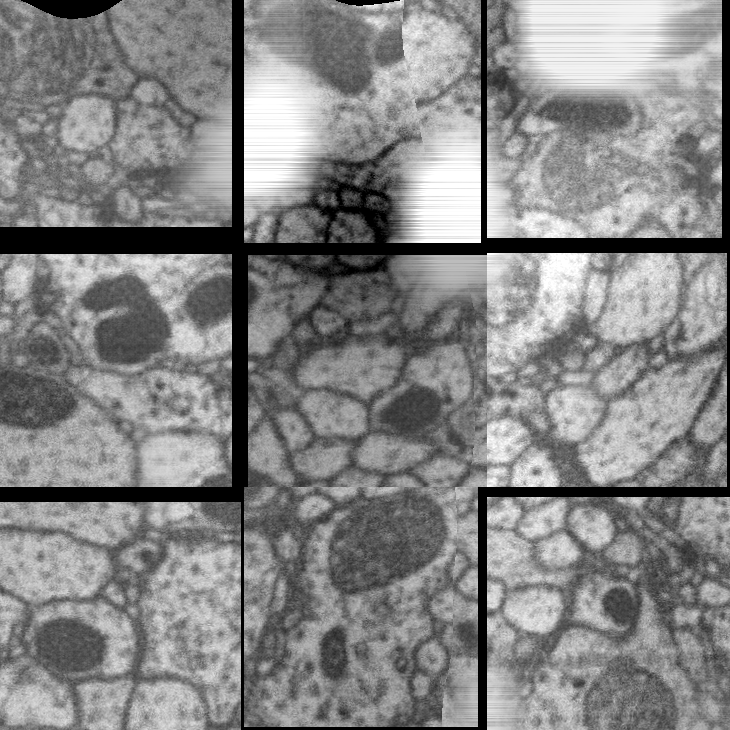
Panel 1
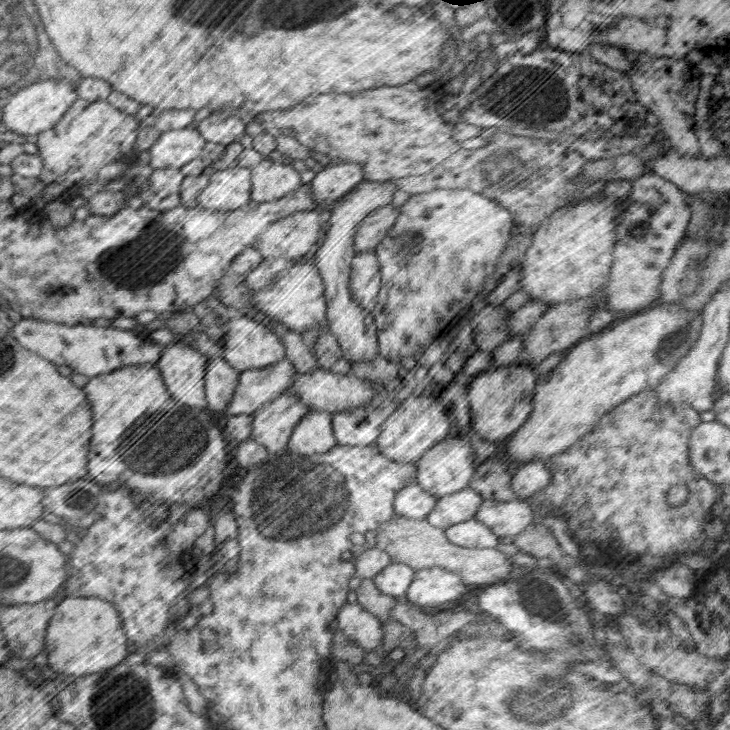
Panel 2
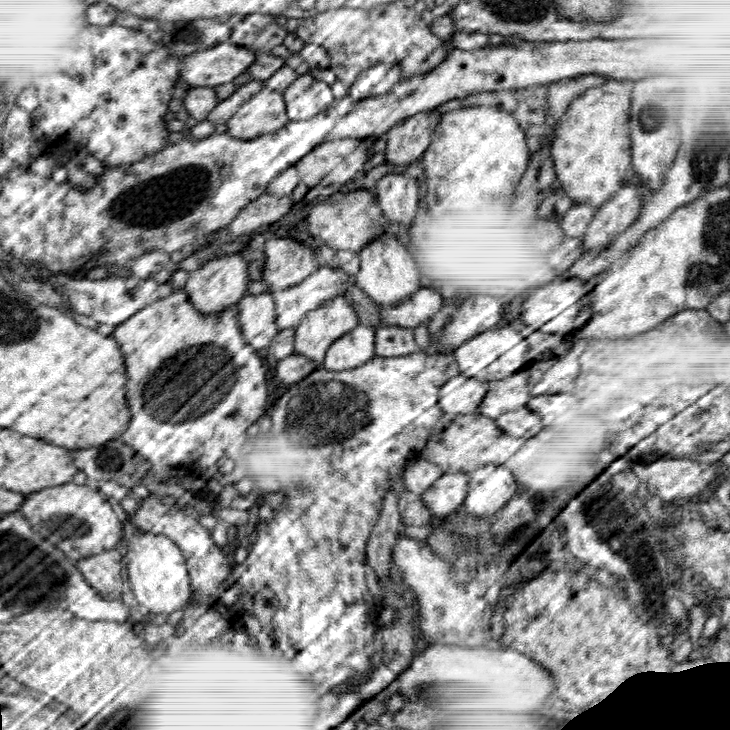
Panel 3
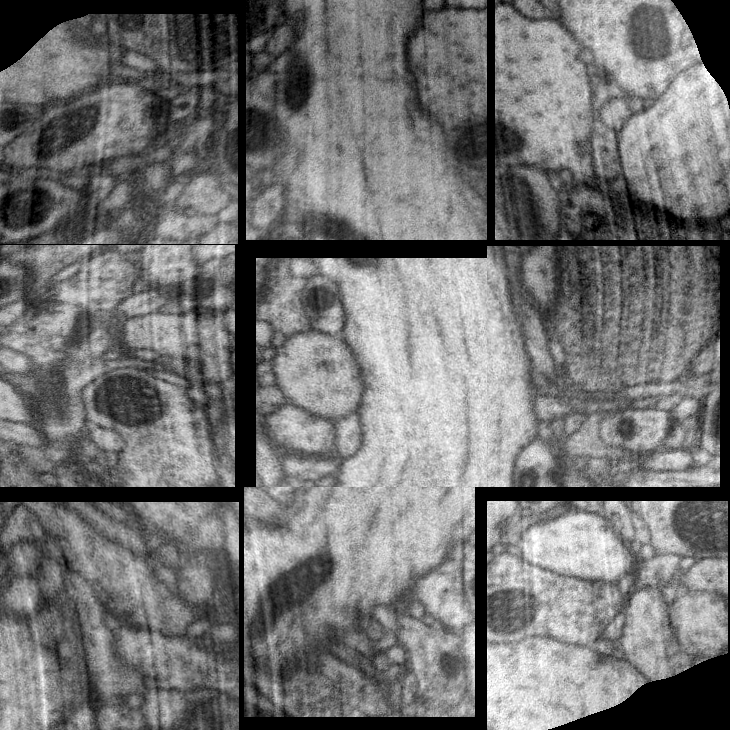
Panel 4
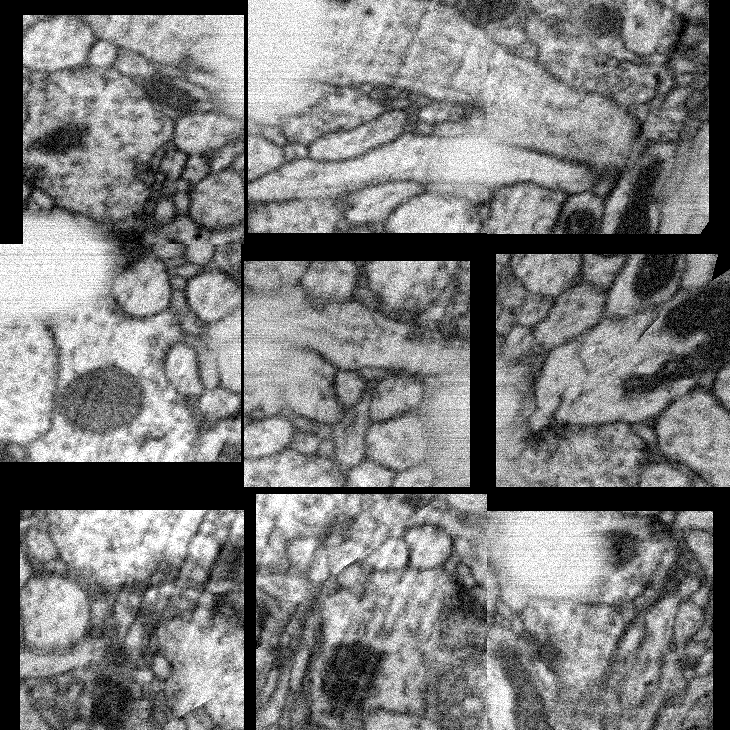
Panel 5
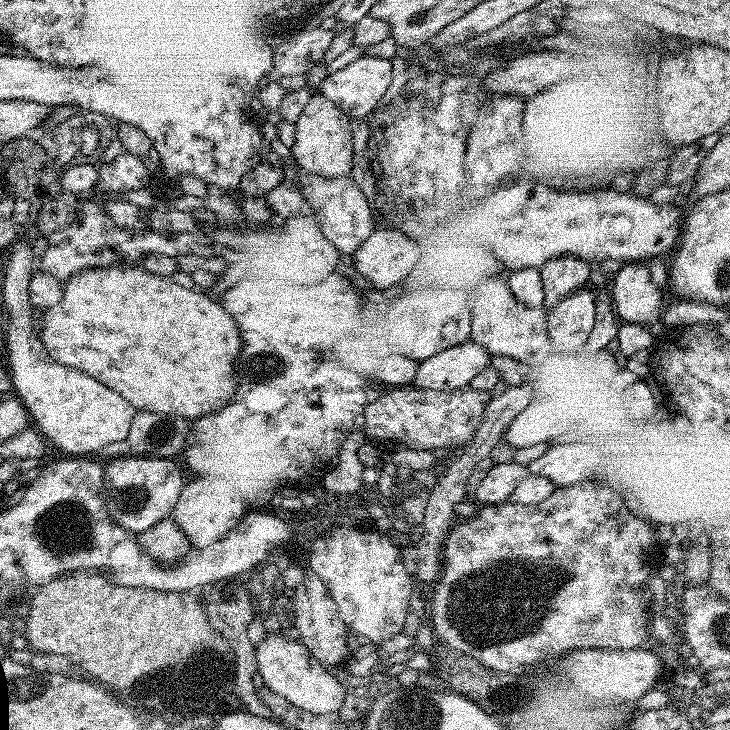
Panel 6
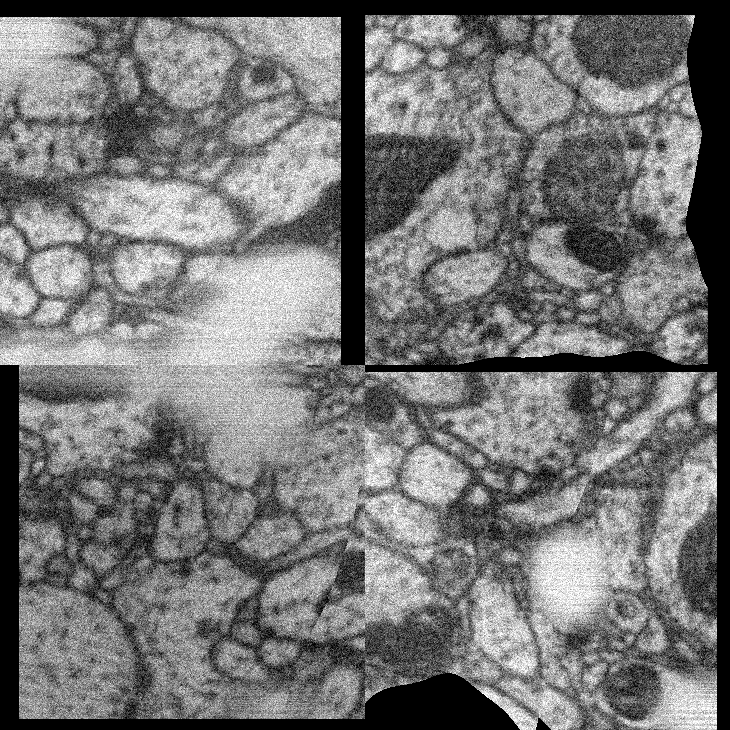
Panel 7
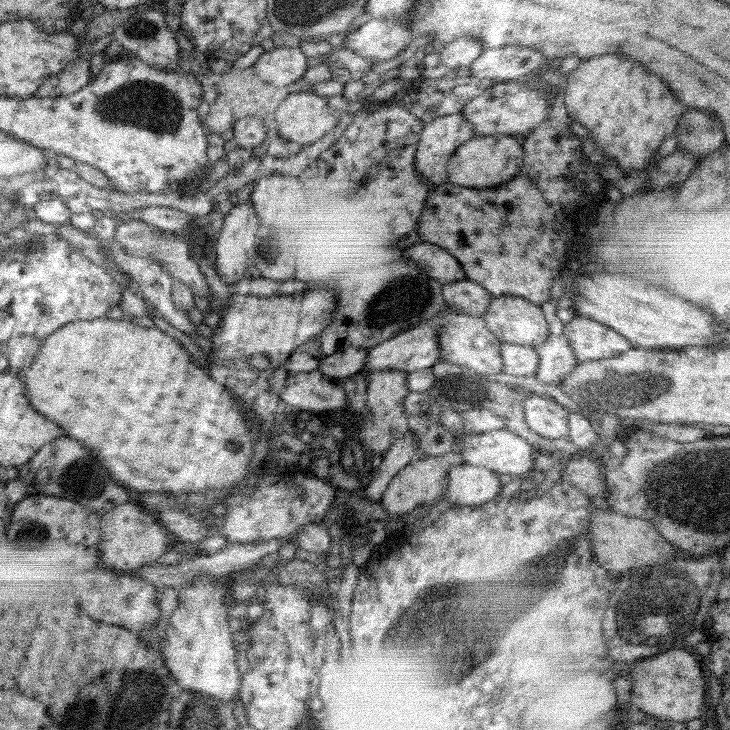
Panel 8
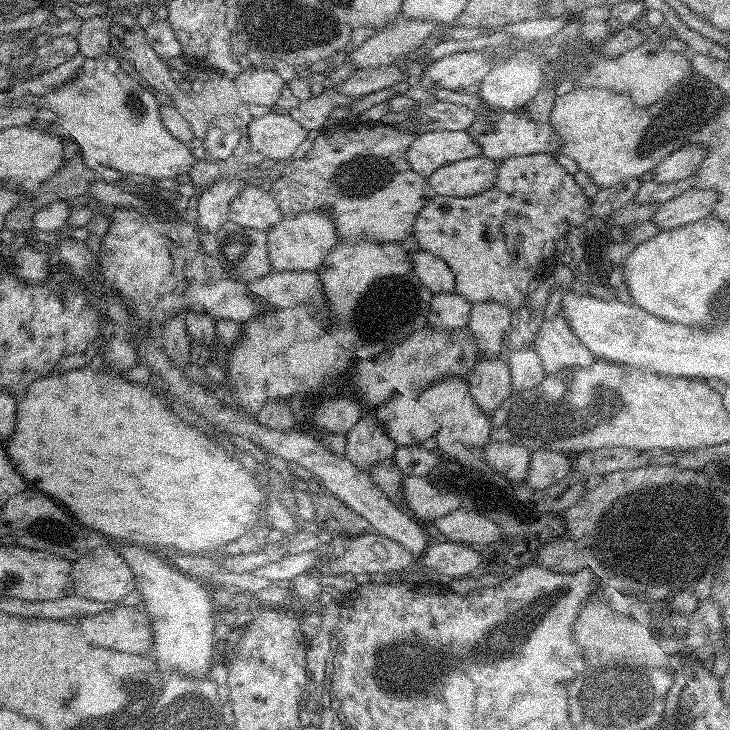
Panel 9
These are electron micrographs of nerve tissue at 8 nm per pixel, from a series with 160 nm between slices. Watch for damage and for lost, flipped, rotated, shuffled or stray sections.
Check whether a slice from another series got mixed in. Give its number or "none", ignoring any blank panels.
4

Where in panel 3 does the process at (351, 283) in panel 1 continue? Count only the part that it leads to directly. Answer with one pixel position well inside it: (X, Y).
(334, 162)

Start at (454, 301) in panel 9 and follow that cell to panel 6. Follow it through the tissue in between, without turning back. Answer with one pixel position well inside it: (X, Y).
(530, 286)

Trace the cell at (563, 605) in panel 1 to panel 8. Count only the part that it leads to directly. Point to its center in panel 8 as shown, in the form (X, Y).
(505, 452)

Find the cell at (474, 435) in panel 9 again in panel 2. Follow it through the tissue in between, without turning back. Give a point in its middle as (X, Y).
(357, 335)

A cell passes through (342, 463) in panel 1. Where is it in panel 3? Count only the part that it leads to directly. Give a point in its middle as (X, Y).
(292, 305)

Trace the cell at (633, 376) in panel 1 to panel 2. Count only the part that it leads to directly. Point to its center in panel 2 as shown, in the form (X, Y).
(563, 327)

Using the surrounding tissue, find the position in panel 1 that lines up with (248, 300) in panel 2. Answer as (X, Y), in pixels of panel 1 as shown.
(334, 361)

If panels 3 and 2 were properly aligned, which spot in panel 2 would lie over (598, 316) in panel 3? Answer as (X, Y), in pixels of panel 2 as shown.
(560, 403)

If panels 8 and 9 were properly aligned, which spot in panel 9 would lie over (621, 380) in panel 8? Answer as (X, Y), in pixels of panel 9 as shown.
(577, 401)

